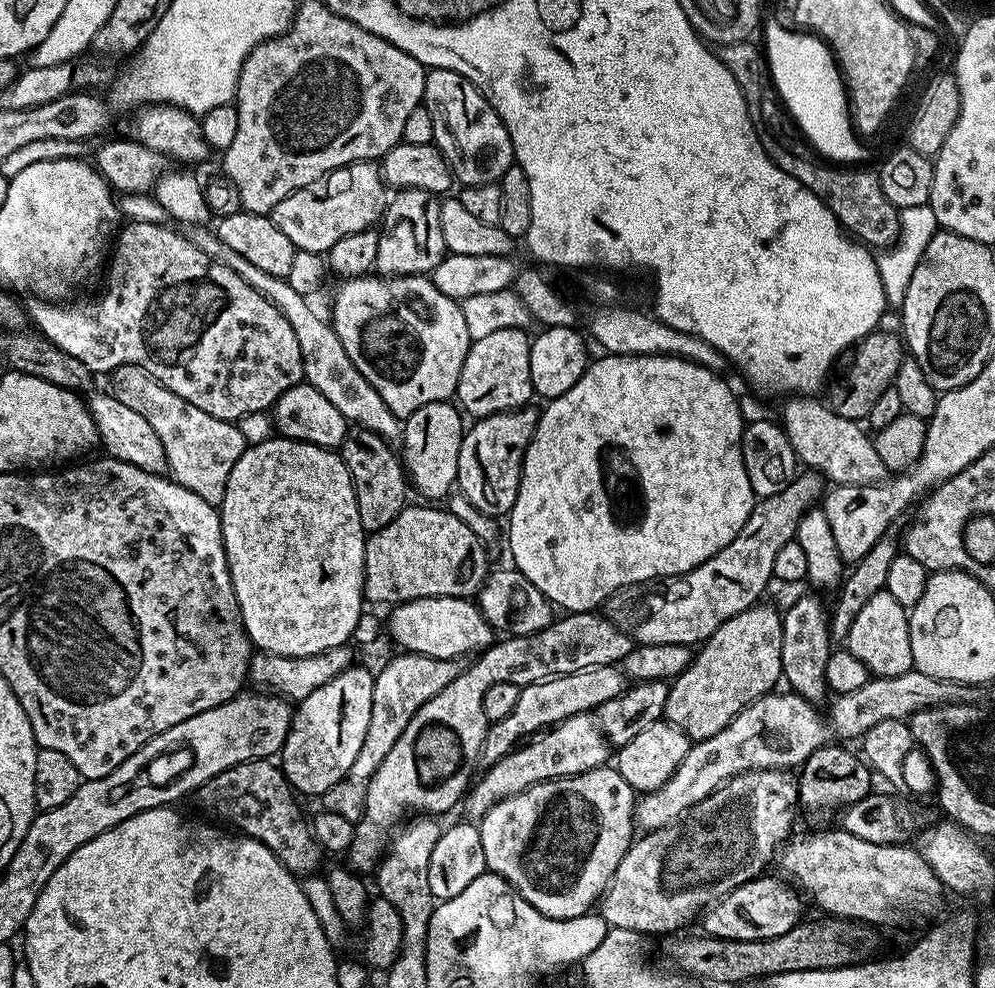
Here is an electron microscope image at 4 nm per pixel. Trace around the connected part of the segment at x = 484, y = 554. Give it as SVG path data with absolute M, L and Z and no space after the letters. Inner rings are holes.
M413 503L411 506L405 506L398 514L398 518L394 518L394 522L390 522L390 526L382 526L382 530L371 533L365 539L366 558L364 559L364 599L369 605L372 604L388 604L387 606L395 606L405 604L408 600L417 600L418 598L434 598L435 596L462 596L472 598L477 595L480 588L490 573L490 565L488 566L488 552L485 541L478 538L478 534L474 534L474 530L470 530L470 526L466 526L466 522L462 522L462 518L458 518L453 512L445 510L440 506L425 506L423 503Z

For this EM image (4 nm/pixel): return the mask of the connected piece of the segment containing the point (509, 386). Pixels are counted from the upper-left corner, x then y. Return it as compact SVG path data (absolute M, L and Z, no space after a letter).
M522 328L494 330L494 334L473 340L468 345L468 353L458 374L455 399L469 417L479 418L508 408L523 408L531 401L528 399L533 399L530 378L532 340L528 334Z

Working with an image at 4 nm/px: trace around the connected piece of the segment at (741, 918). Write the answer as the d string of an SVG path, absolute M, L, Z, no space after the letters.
M761 874L755 880L730 890L730 894L726 894L715 904L709 904L702 916L703 931L723 940L769 940L786 934L801 923L801 893L779 875L768 875Z

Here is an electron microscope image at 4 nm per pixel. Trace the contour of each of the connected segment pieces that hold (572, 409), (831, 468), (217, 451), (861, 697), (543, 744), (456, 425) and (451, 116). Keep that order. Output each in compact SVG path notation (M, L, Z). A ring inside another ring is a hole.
M604 354L604 355L601 355L601 357L602 357L602 358L601 358L601 360L596 360L596 359L593 359L593 360L592 360L592 361L591 361L591 363L589 363L589 366L588 366L588 369L586 369L586 370L585 370L585 372L584 372L584 373L583 373L583 374L582 374L582 378L578 378L578 382L574 382L574 386L570 386L570 390L566 390L566 394L562 394L562 395L561 395L561 396L560 396L560 397L559 397L559 398L557 398L557 400L550 400L550 401L547 401L547 404L546 404L546 407L548 407L548 409L546 409L546 410L545 410L545 409L543 409L543 411L541 411L541 412L540 412L540 421L539 421L539 422L538 422L538 426L537 426L537 427L536 427L536 433L535 433L535 434L534 434L534 438L533 438L533 439L532 439L532 441L531 441L531 442L530 442L530 446L529 446L529 447L528 447L528 449L527 449L527 450L526 450L526 454L525 454L525 455L524 455L524 469L523 469L523 470L522 470L522 474L521 474L521 475L520 475L520 485L519 485L519 486L518 486L518 498L517 498L517 499L516 499L516 501L515 501L515 502L514 502L514 506L513 506L513 507L512 507L512 511L511 511L511 512L509 512L509 513L508 513L508 515L507 515L507 517L506 517L506 523L508 523L508 548L509 548L509 550L510 550L510 551L512 551L512 560L513 560L513 561L512 561L512 560L511 560L511 563L512 563L512 564L513 564L513 565L514 565L514 567L515 567L515 569L516 569L516 570L517 570L517 571L519 571L519 572L521 572L521 573L522 573L522 575L524 575L524 576L525 576L525 577L526 577L526 578L530 578L530 582L534 582L534 586L538 586L538 590L542 590L542 594L543 594L543 595L544 595L544 596L545 596L545 598L546 598L546 599L547 599L547 600L551 600L551 601L552 601L552 603L553 603L553 605L555 605L555 607L556 607L556 608L557 608L557 609L560 609L560 608L564 608L564 609L560 609L560 610L563 610L563 611L564 611L564 612L565 612L565 613L568 613L568 614L571 614L571 613L573 613L573 612L590 612L590 611L593 611L593 610L596 610L596 609L599 609L599 608L600 608L600 607L601 607L601 605L603 605L603 604L604 604L604 603L605 603L605 602L607 602L607 600L608 600L608 599L610 599L610 598L611 598L611 597L612 597L612 596L614 596L614 595L616 595L616 593L617 593L617 592L619 592L619 591L621 591L621 590L623 590L623 589L625 589L625 588L631 588L631 587L633 587L633 586L644 586L644 585L647 585L647 584L648 584L648 583L649 583L649 582L652 582L652 581L655 581L655 580L656 580L656 579L657 579L657 578L663 578L663 577L665 577L665 576L682 576L682 575L685 575L685 574L687 574L687 573L689 573L689 572L692 572L692 571L693 571L693 570L694 570L694 569L696 569L696 567L698 567L698 566L699 566L699 564L701 564L701 563L702 563L702 562L706 562L706 561L707 561L707 560L709 560L709 559L710 559L710 558L714 558L714 554L718 554L718 553L719 553L719 552L720 552L720 551L722 551L722 550L723 550L723 548L725 548L725 547L726 547L726 546L730 546L730 542L734 542L734 538L735 538L735 537L736 537L736 535L737 535L737 534L738 534L738 530L742 530L742 526L746 526L746 518L750 518L750 514L751 514L751 513L752 513L752 508L753 508L753 507L754 507L754 506L755 506L755 505L756 505L756 501L757 501L757 499L758 499L758 498L757 498L757 497L756 497L756 495L755 495L755 494L754 494L754 493L752 493L752 487L751 487L751 486L750 486L750 478L749 478L749 477L748 477L748 475L747 475L747 474L746 474L746 466L745 466L745 465L744 465L744 463L743 463L743 462L742 462L742 446L741 446L741 445L740 445L740 443L741 443L741 442L742 442L742 434L743 434L743 433L744 433L744 430L745 430L745 427L746 427L746 425L745 425L745 423L744 423L744 420L743 420L743 418L742 418L742 414L740 414L740 413L739 413L739 402L738 402L738 400L737 400L737 393L736 393L736 392L735 392L735 391L733 391L733 392L732 392L732 388L731 388L731 386L730 386L730 385L728 385L728 384L727 384L727 382L726 382L726 381L724 381L724 380L723 380L723 378L722 378L722 377L720 377L720 375L721 375L721 373L720 373L720 372L719 372L719 371L716 371L716 370L713 370L713 369L710 369L710 368L703 368L703 367L702 367L702 365L701 365L701 364L695 364L695 363L694 363L694 362L690 362L690 361L689 361L689 360L683 360L683 359L682 359L682 358L678 358L678 357L677 357L677 356L609 356L609 355L607 355L607 354ZM631 492L637 492L637 494L638 494L638 495L640 495L640 516L639 516L639 514L638 514L638 513L636 513L636 512L632 512L632 511L634 511L634 510L635 510L635 508L636 508L636 504L635 504L635 502L634 502L634 501L632 501L632 496L631 496Z
M792 394L785 400L788 401L784 409L779 409L778 420L796 452L797 461L805 469L819 472L836 486L878 484L889 475L882 458L878 458L875 439L857 421L834 414L827 403L820 401L819 404L816 398L808 394Z
M118 366L110 373L110 380L112 396L130 406L130 410L142 414L142 418L150 422L154 434L158 434L162 450L166 452L167 475L186 486L186 490L194 490L202 502L220 505L226 494L230 470L234 470L234 462L238 462L246 447L239 427L231 420L214 418L214 414L198 410L198 406L186 402L186 398L178 398L174 390L162 386L138 366Z
M918 671L907 672L906 674L898 674L897 676L877 676L869 678L866 686L862 686L862 690L850 690L849 692L841 692L835 697L836 701L832 704L832 709L828 712L828 724L820 717L820 712L815 703L805 700L803 696L797 696L791 690L773 691L771 694L762 696L748 705L733 718L722 730L718 730L718 734L714 734L705 740L695 741L692 749L686 754L686 758L682 758L682 762L678 766L678 770L674 770L674 774L666 783L658 790L653 792L645 792L637 799L636 802L636 819L637 825L641 824L644 832L653 832L667 824L673 824L683 817L684 813L689 812L698 802L702 802L702 798L706 798L716 788L720 788L726 783L731 776L737 776L743 772L750 770L758 770L759 768L783 768L785 770L795 769L803 764L806 758L810 758L810 754L814 754L814 750L823 748L829 743L828 728L833 732L835 739L840 742L852 742L855 738L863 737L870 728L878 722L886 719L898 719L907 721L913 713L923 708L933 708L939 704L966 704L977 699L977 689L970 684L956 684L953 680L939 680L938 678L930 678L930 674L922 674Z
M583 712L566 718L543 734L521 743L496 764L487 765L488 773L471 785L462 801L462 809L464 808L465 814L468 815L465 817L468 818L485 816L497 802L505 800L507 796L513 796L547 780L561 780L564 776L577 776L595 768L603 768L609 760L610 745L597 717Z
M439 400L414 410L414 414L410 414L403 421L402 463L411 487L415 491L417 488L425 496L425 501L443 501L457 487L458 450L462 450L462 438L466 431L463 419L465 417L455 403Z
M452 68L431 69L424 77L422 107L430 110L430 118L434 122L434 143L452 168L453 177L461 185L495 184L502 178L502 174L506 174L506 170L514 167L510 134L502 118L498 118L488 99L462 74Z

